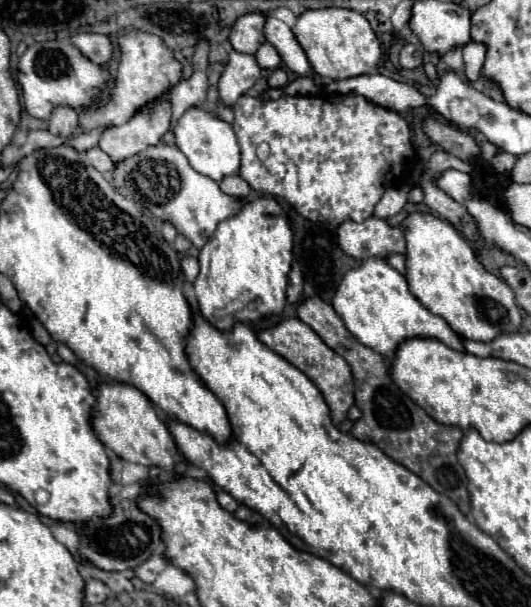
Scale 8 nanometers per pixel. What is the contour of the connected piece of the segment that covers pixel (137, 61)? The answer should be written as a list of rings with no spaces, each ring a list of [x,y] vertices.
[[[124,30],[118,34],[118,46],[120,46],[120,66],[114,78],[112,98],[106,104],[98,106],[96,110],[80,112],[80,126],[84,128],[84,132],[90,132],[92,128],[104,124],[118,126],[128,122],[142,106],[154,102],[182,78],[180,62],[174,60],[172,50],[166,48],[158,36],[138,30]]]

